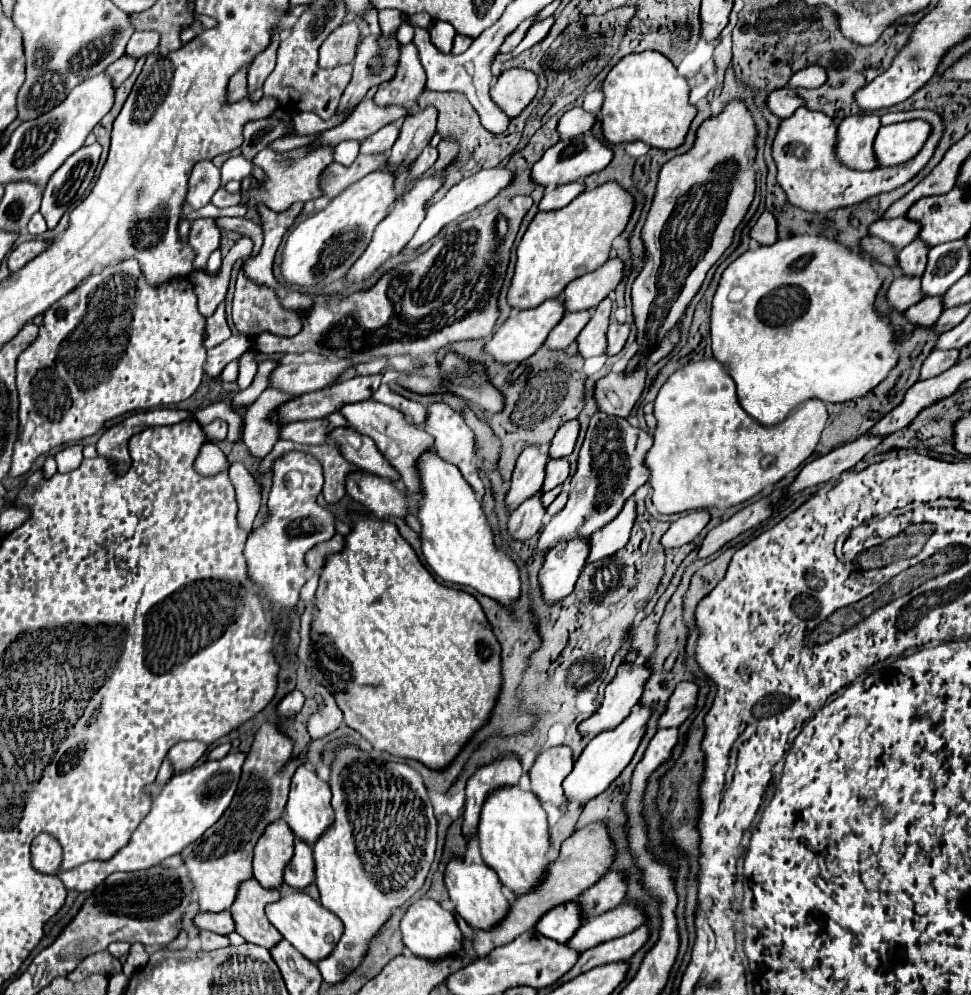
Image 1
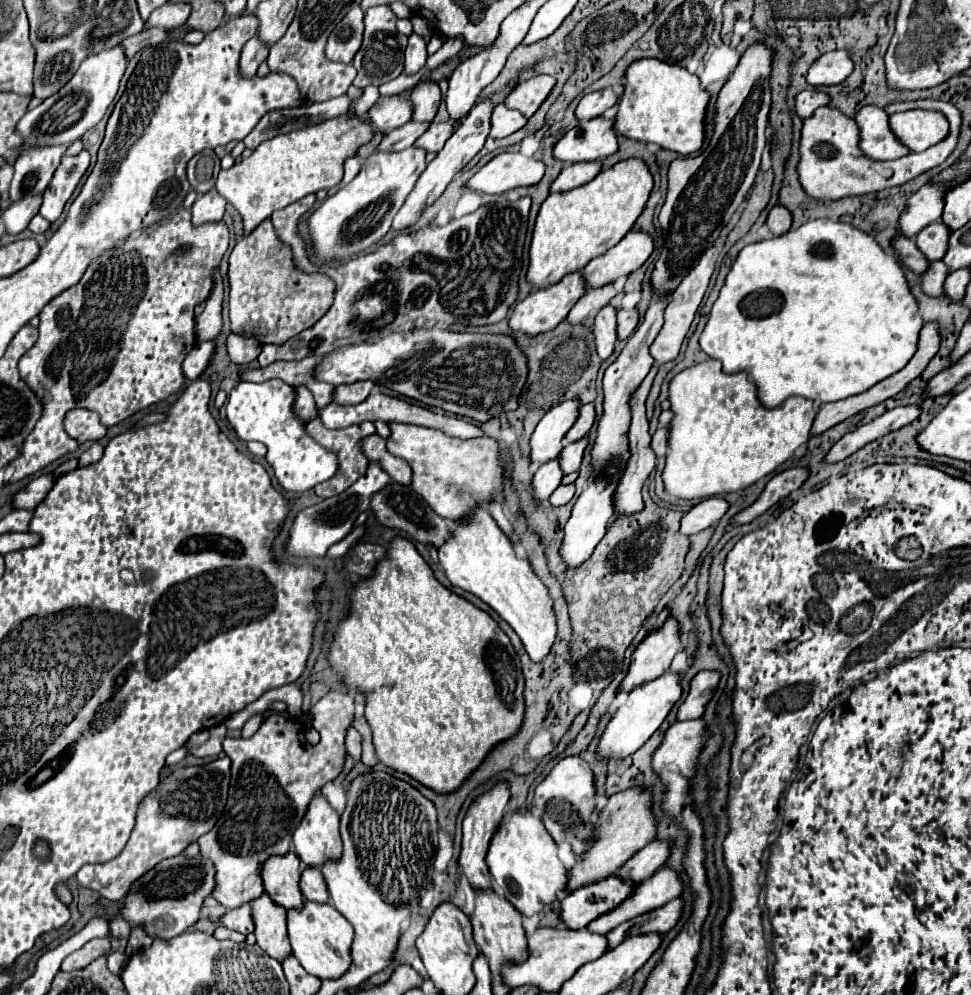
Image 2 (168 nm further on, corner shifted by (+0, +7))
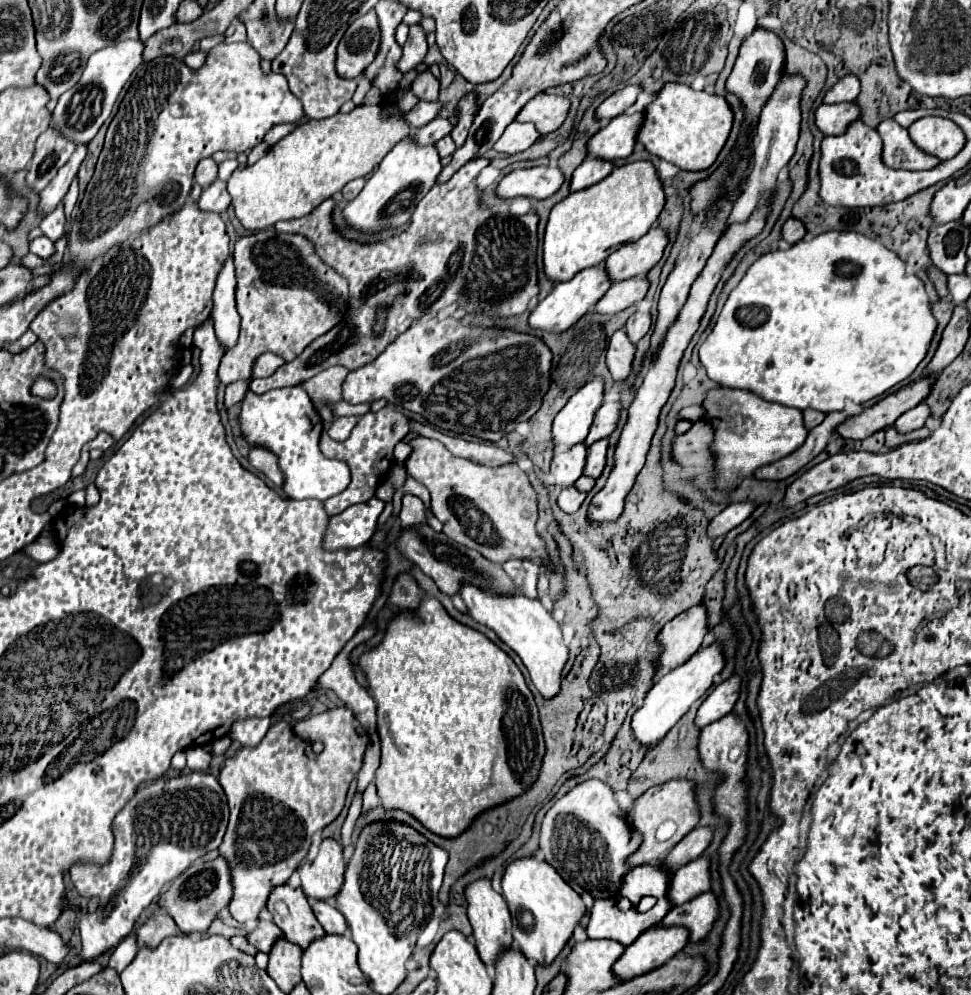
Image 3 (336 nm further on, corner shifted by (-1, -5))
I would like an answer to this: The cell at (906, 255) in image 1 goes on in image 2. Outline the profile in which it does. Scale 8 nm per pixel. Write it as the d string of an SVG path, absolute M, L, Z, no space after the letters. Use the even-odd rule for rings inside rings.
M931 223L917 235L915 243L917 243L919 251L923 251L923 255L929 261L937 261L947 251L947 237L949 235L951 235L951 231L943 223Z

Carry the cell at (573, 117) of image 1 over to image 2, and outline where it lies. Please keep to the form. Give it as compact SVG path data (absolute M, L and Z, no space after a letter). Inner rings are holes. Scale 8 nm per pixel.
M603 89L603 91L595 91L595 93L587 93L585 97L581 97L577 109L575 109L575 117L577 121L589 121L599 117L603 111L607 111L609 107L613 107L617 103L617 95L611 89Z

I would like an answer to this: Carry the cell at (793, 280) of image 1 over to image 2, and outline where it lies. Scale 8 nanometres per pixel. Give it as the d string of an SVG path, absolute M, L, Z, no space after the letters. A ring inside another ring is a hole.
M819 219L817 225L801 225L799 229L791 229L787 233L783 233L781 237L751 243L739 251L731 271L727 273L725 285L721 287L719 297L713 303L713 309L711 309L709 321L705 325L705 331L701 333L699 345L709 357L719 359L723 363L725 373L747 371L753 377L753 383L757 387L757 399L761 401L761 405L767 409L773 409L773 407L779 407L785 399L789 399L793 395L807 397L817 403L831 403L831 401L839 401L839 399L867 391L875 383L883 381L885 377L893 375L895 371L903 369L903 365L907 365L907 361L915 353L921 327L923 327L923 321L919 317L917 301L909 293L907 279L905 279L905 273L903 273L903 267L899 265L899 261L893 255L887 255L871 235L867 235L847 223Z

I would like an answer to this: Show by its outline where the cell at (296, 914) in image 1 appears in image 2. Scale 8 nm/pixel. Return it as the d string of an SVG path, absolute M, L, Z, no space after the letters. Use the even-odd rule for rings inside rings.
M303 899L301 909L287 911L287 931L293 955L307 973L319 979L335 979L349 969L351 965L349 947L353 941L353 929L349 921L331 903L317 903Z

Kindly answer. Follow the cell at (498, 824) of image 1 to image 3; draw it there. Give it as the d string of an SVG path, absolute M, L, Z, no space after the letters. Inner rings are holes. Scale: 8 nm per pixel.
M536 857L518 859L508 865L502 877L502 895L512 913L514 947L538 965L550 965L560 955L586 915L582 897L546 861L538 861Z

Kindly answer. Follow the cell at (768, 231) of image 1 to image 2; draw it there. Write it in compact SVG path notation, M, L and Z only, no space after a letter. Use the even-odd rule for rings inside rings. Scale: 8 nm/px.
M775 205L775 207L769 211L765 225L769 227L769 231L771 231L773 235L783 235L783 233L787 233L789 227L791 227L791 213L789 213L785 207Z

